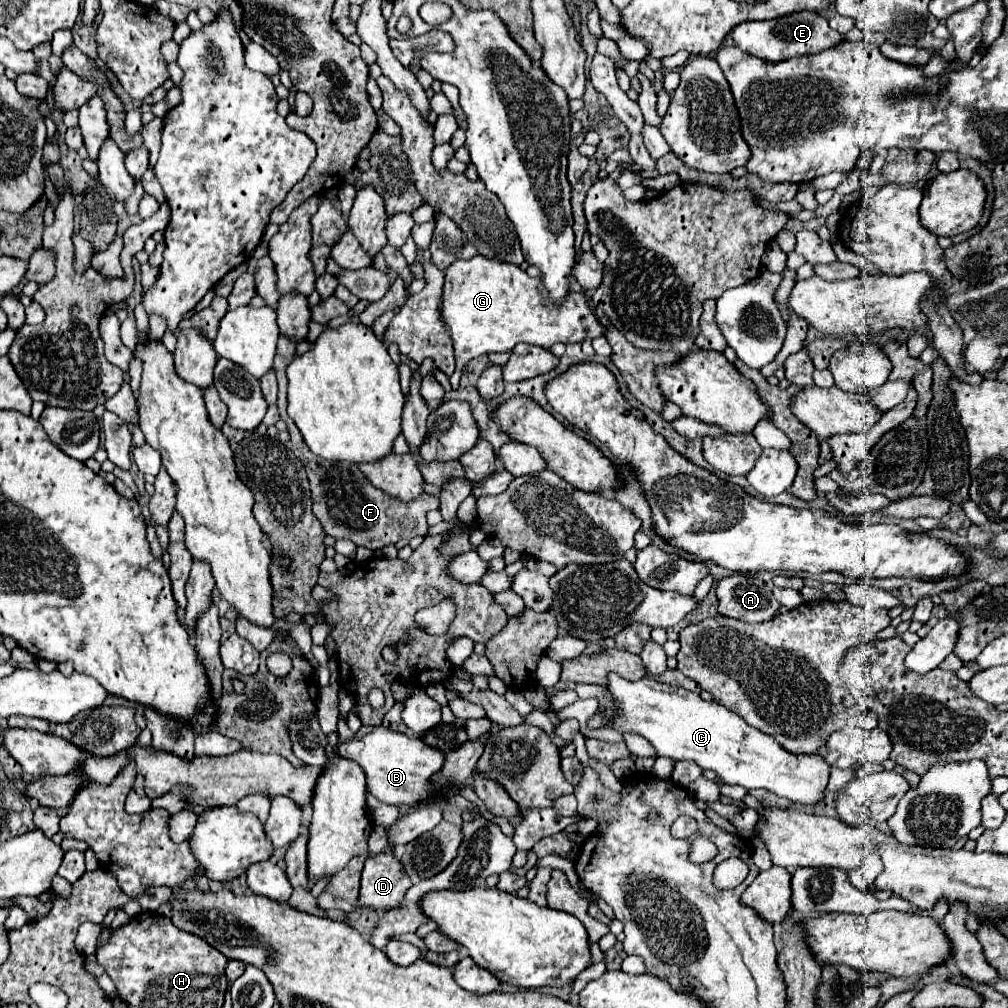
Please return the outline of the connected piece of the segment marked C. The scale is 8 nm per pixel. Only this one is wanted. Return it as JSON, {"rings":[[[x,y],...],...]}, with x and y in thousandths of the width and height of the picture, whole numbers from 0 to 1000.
{"rings":[[[606,668],[602,684],[610,689],[616,705],[614,711],[604,709],[608,723],[614,727],[624,725],[638,729],[652,743],[652,749],[670,755],[686,753],[695,763],[709,765],[721,779],[759,783],[801,803],[807,803],[818,795],[824,759],[813,747],[783,747],[769,733],[741,719],[727,705],[721,705],[721,701],[709,695],[697,695],[686,686],[652,678],[650,674],[622,676]]]}

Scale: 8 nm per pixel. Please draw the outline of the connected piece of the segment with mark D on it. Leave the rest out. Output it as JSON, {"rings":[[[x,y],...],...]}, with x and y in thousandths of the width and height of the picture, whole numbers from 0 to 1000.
{"rings":[[[390,844],[364,850],[358,866],[356,896],[358,900],[380,906],[392,900],[408,878],[408,872],[400,866],[400,858]]]}

